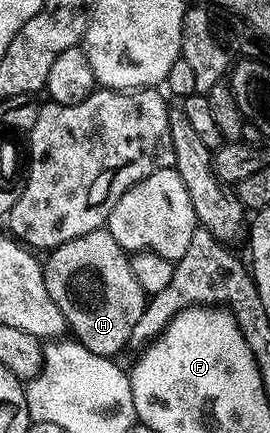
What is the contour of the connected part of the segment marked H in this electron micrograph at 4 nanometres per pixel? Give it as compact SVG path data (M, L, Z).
M99 229L53 248L47 255L50 256L44 259L42 268L44 285L48 289L48 297L52 297L52 301L66 319L69 334L92 353L107 357L117 356L117 351L124 350L126 342L133 337L148 302L146 291L140 289L136 276L132 273L128 252L118 244L116 237L112 237L109 229Z

